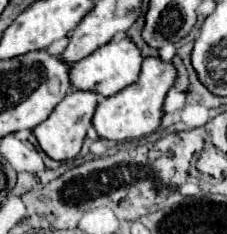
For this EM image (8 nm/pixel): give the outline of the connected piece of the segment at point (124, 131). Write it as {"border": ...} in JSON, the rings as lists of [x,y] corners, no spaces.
{"border":[[[154,56],[144,58],[140,78],[134,84],[130,84],[128,88],[120,90],[114,96],[100,98],[94,120],[92,120],[98,136],[106,138],[106,140],[114,140],[114,142],[124,142],[124,140],[136,140],[136,138],[156,132],[160,128],[162,116],[164,116],[164,110],[162,110],[164,98],[166,98],[168,90],[174,86],[176,78],[178,78],[178,74],[176,74],[176,68],[172,62],[164,62]]]}

